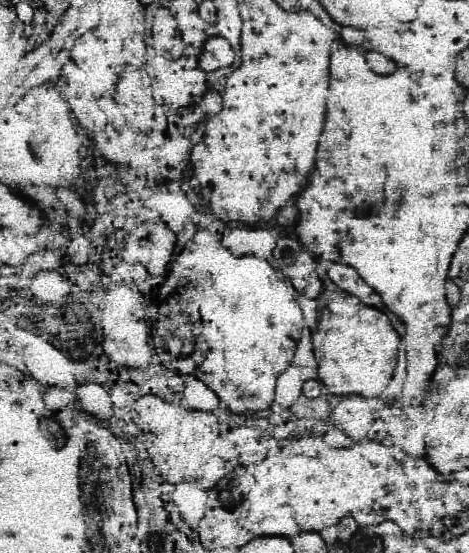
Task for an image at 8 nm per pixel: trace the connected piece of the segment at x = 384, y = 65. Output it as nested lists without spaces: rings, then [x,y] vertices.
[[[367,51],[365,59],[367,59],[369,67],[379,75],[389,75],[395,71],[395,63],[391,59],[387,59],[385,55],[381,55],[379,51]]]

